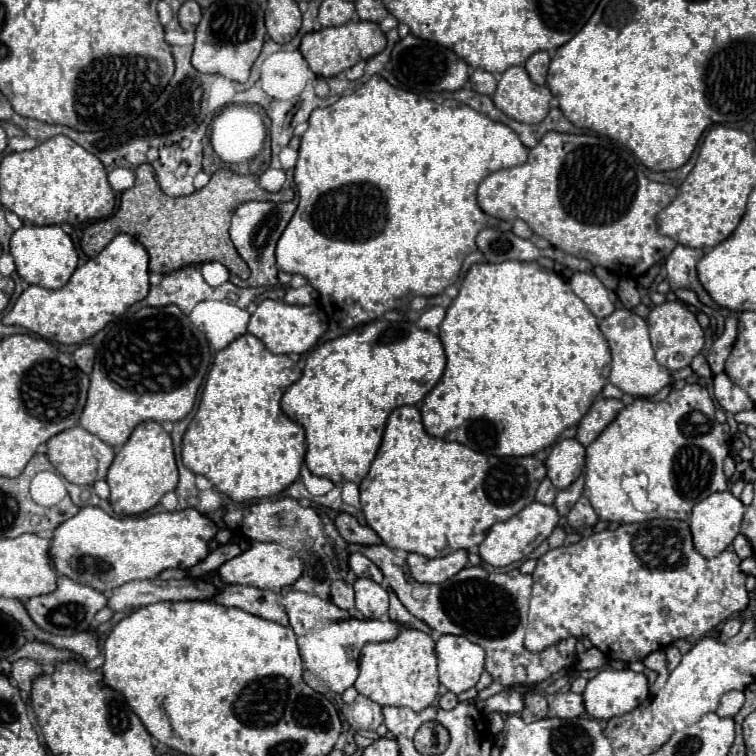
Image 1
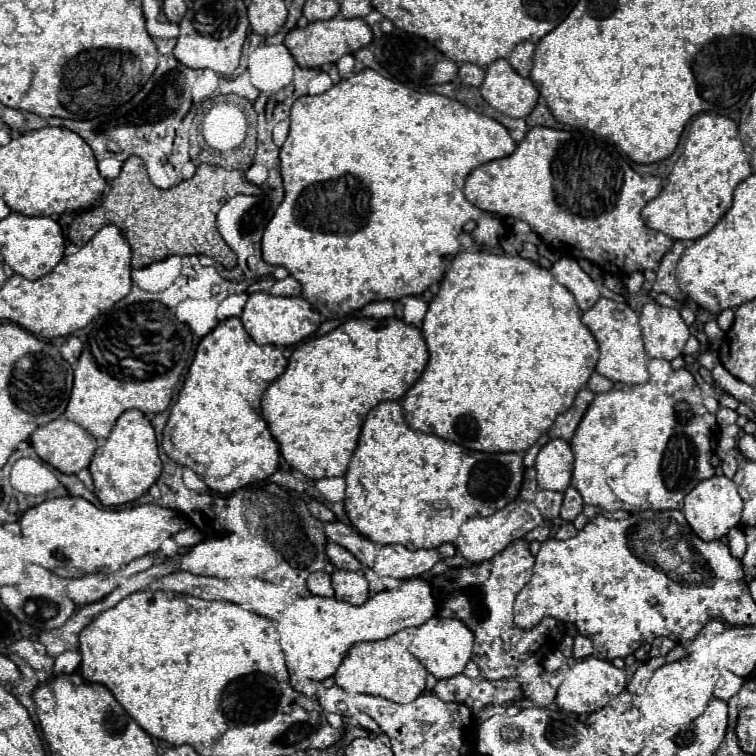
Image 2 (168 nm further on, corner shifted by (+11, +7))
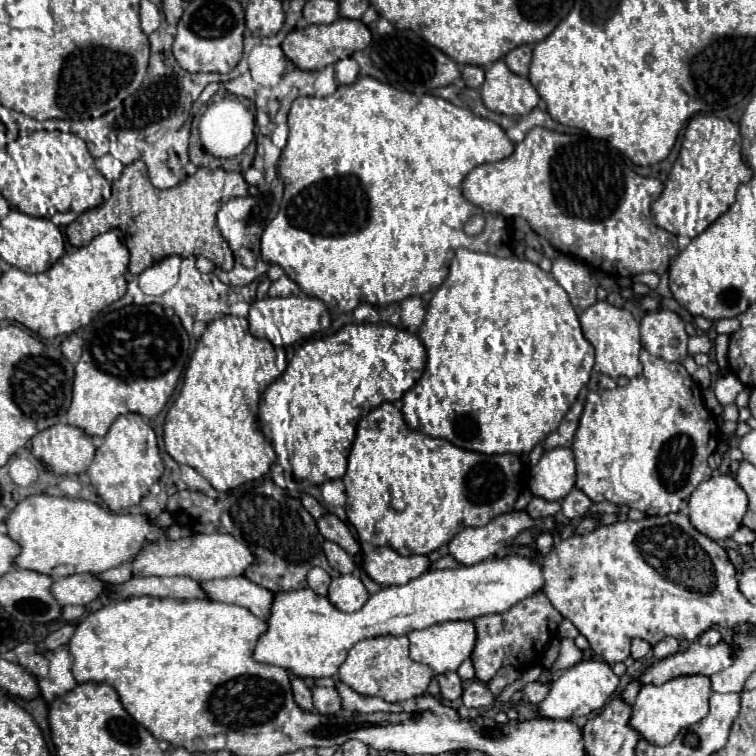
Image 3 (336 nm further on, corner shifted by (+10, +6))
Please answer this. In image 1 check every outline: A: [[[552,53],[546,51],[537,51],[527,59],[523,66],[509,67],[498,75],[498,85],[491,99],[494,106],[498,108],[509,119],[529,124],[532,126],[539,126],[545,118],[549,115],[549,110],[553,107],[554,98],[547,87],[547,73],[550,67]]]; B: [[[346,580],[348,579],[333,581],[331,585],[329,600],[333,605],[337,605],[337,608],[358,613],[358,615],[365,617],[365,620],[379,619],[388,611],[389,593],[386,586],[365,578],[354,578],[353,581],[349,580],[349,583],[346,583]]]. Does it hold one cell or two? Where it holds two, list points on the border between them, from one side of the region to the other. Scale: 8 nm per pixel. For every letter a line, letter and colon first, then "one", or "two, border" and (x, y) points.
A: two, border (522, 66), (534, 82), (546, 86)
B: two, border (352, 581), (354, 609), (356, 612)

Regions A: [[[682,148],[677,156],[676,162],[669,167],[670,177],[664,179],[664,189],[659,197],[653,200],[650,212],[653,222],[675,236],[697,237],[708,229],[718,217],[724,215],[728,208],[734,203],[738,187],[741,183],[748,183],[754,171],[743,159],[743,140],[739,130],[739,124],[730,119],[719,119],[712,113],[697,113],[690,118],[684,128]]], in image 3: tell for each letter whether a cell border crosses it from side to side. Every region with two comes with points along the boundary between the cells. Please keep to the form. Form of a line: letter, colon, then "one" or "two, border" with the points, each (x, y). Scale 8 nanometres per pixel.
A: one

